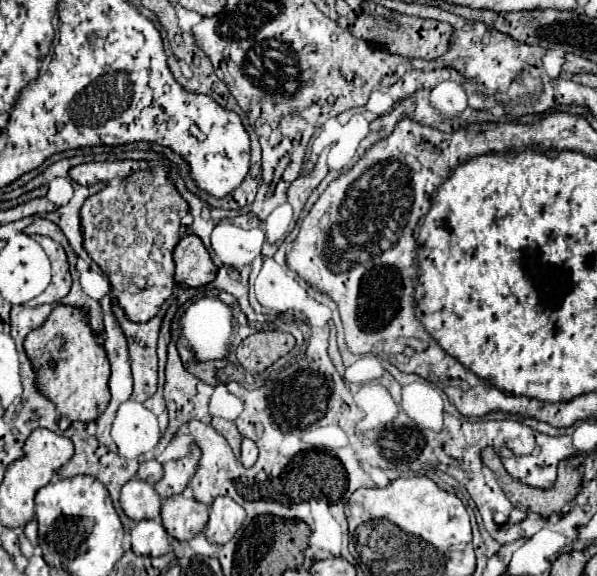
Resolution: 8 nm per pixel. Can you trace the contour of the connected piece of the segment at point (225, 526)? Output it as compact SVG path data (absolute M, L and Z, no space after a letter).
M217 497L210 505L210 519L206 523L206 539L216 545L228 543L242 525L246 511L229 497Z

